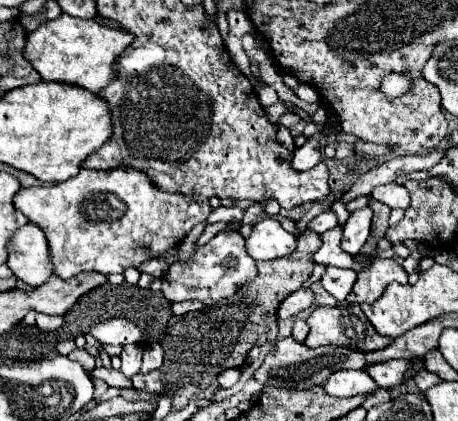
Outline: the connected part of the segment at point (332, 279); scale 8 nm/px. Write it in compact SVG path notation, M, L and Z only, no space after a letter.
M329 266L325 276L321 278L323 288L335 298L335 300L345 300L347 294L351 292L353 284L357 282L357 272L349 268L335 268Z

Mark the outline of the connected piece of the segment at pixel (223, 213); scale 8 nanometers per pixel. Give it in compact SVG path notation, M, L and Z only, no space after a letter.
M219 206L215 208L211 214L209 214L209 224L215 224L215 222L223 222L223 224L229 224L229 222L239 222L243 218L243 210L237 208L237 206L231 206L231 208L225 208L225 206Z

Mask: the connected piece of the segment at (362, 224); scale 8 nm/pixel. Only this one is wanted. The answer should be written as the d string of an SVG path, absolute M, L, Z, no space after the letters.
M361 208L361 210L355 210L351 212L347 224L343 226L343 240L341 240L341 246L345 252L349 252L351 256L359 254L367 236L369 236L369 230L371 230L371 208Z

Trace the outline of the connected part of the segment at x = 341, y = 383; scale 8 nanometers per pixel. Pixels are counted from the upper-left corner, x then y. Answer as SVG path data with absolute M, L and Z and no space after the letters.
M341 370L333 372L329 380L323 384L325 392L333 396L363 396L363 394L373 394L377 392L377 382L367 374L367 372L357 372L357 370Z

